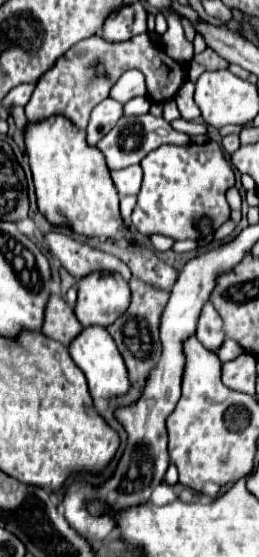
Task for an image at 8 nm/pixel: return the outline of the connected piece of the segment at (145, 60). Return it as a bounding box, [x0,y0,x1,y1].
[24,33,188,129]

